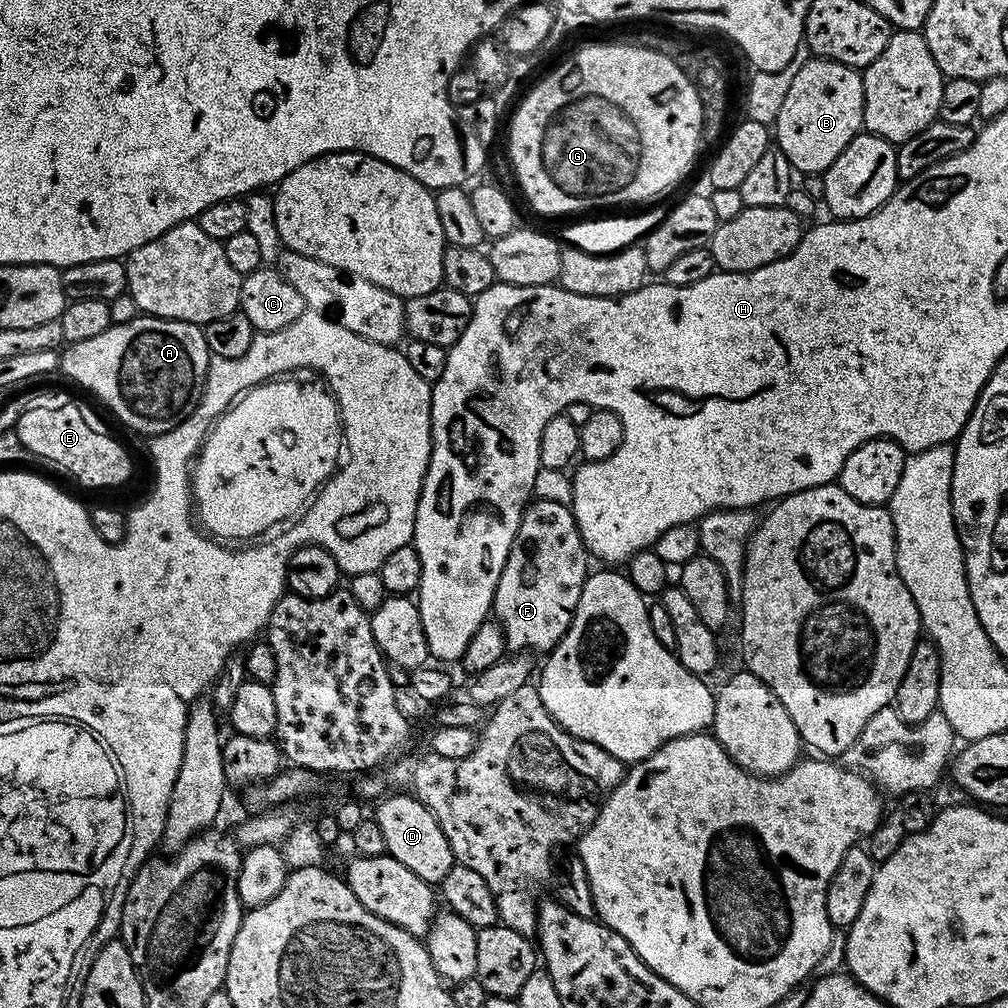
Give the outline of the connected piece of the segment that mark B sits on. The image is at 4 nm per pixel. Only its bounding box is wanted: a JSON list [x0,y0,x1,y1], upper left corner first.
[774,58,864,177]

